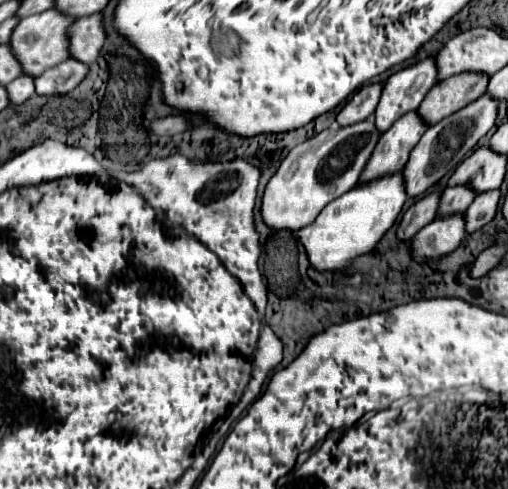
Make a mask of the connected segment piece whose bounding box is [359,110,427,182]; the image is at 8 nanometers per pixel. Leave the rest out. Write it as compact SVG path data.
M411 110L399 118L377 142L371 160L367 162L359 182L363 178L379 178L379 174L391 174L391 170L399 170L409 160L409 152L419 142L423 132L427 130L427 122L419 116L417 110Z

